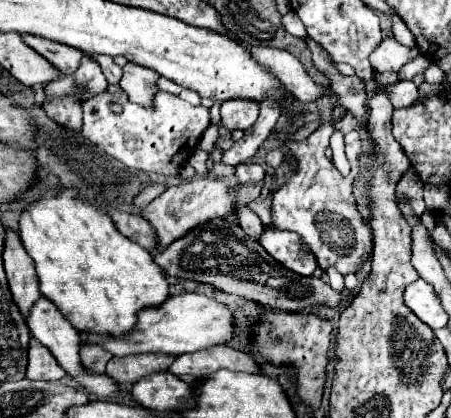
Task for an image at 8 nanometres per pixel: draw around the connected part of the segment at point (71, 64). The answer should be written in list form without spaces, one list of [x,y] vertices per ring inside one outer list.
[[[21,35],[23,41],[33,47],[39,55],[43,55],[51,65],[59,67],[59,71],[63,71],[65,75],[69,75],[71,71],[77,71],[79,61],[83,57],[83,53],[75,47],[67,47],[63,43],[55,43],[51,39],[43,39],[37,35]]]

